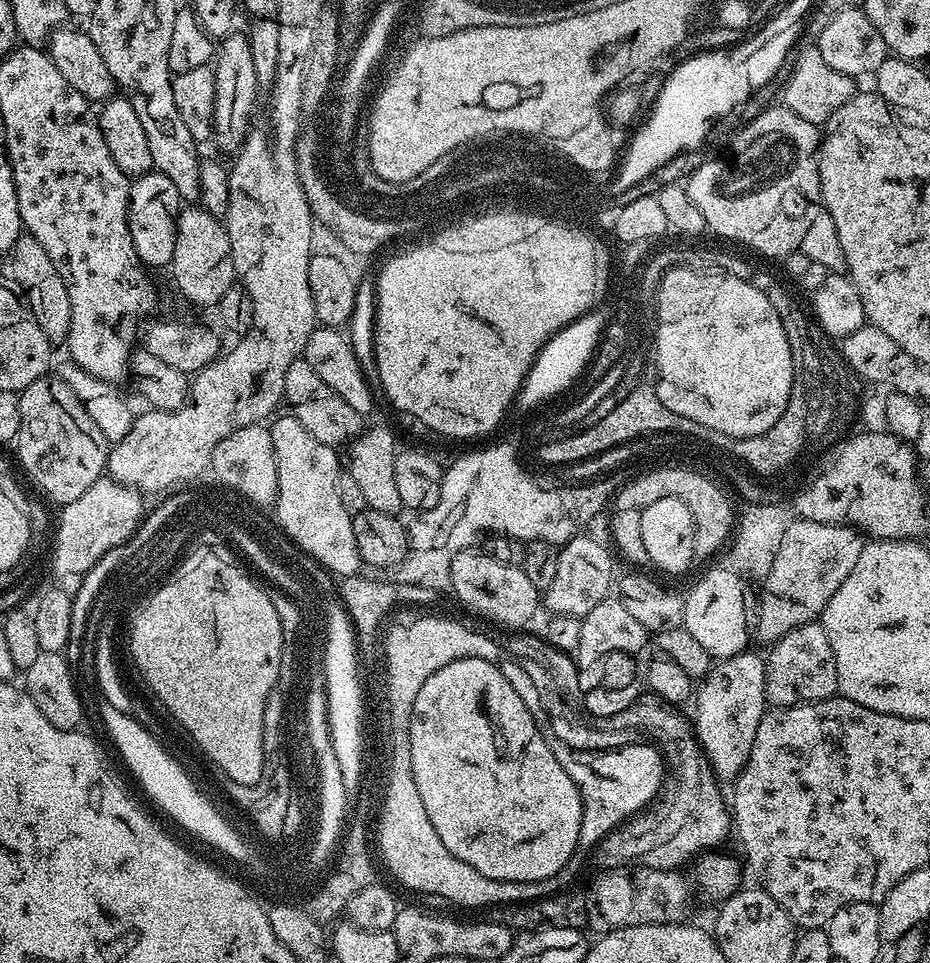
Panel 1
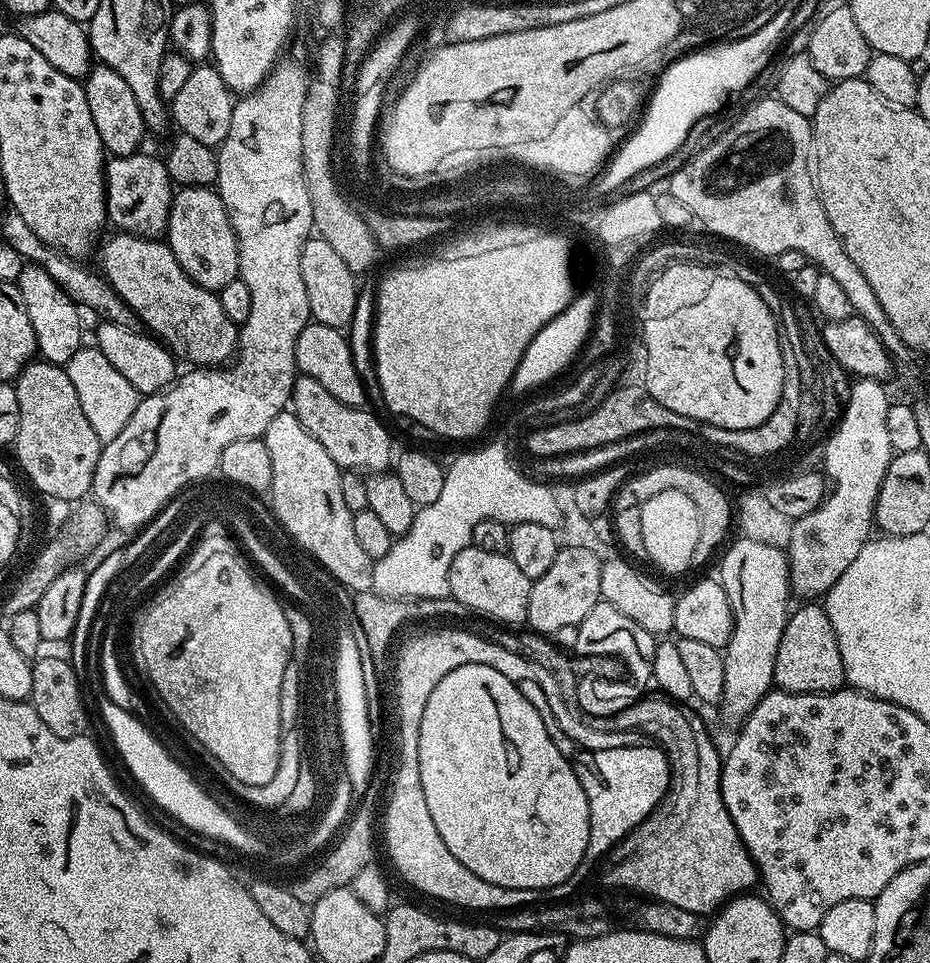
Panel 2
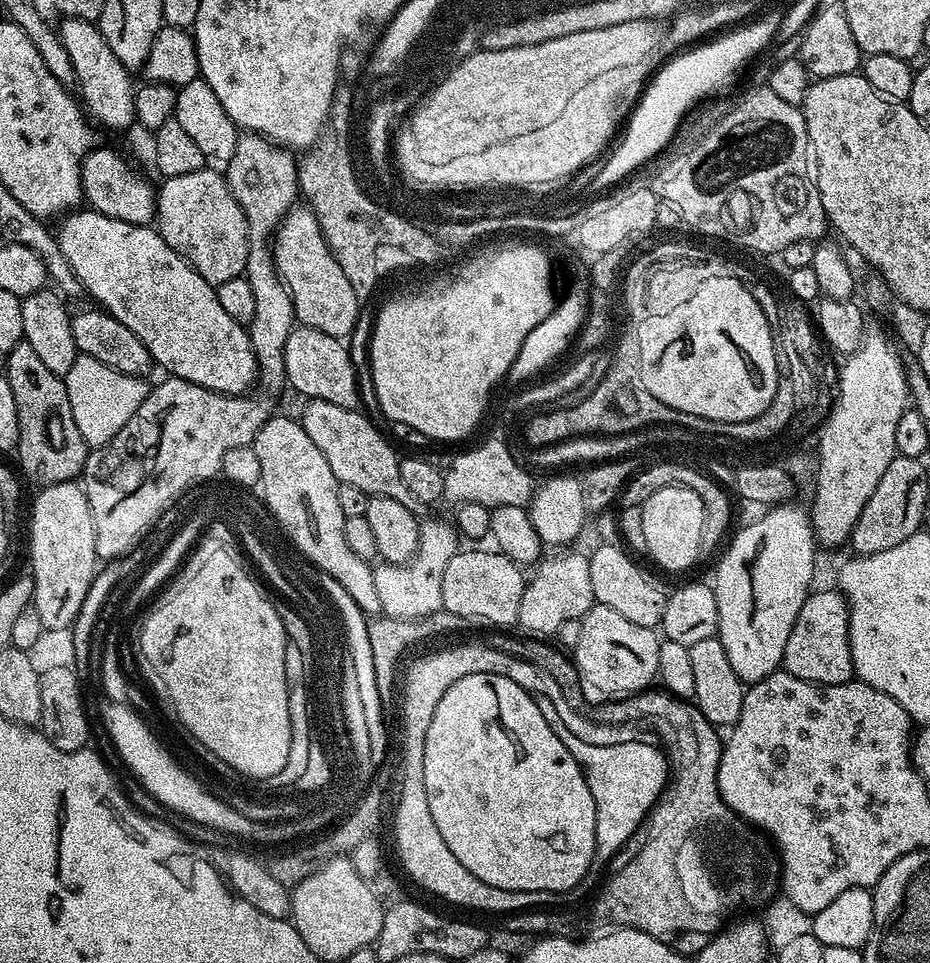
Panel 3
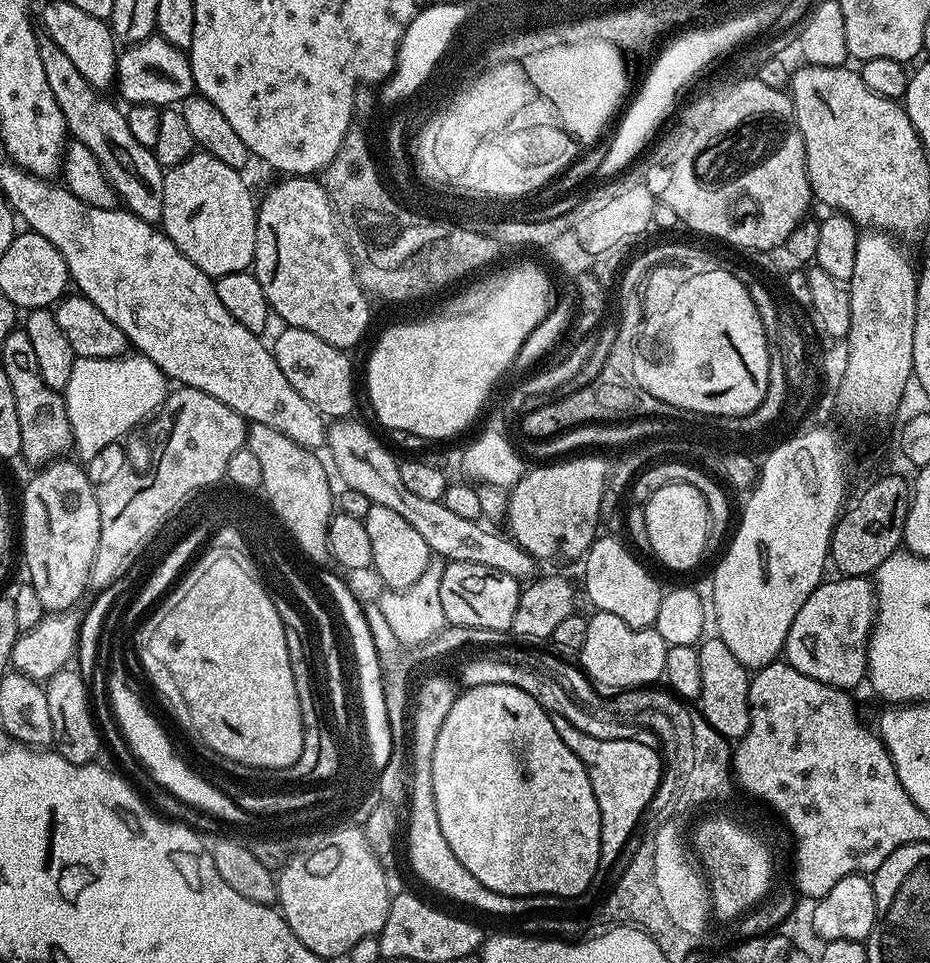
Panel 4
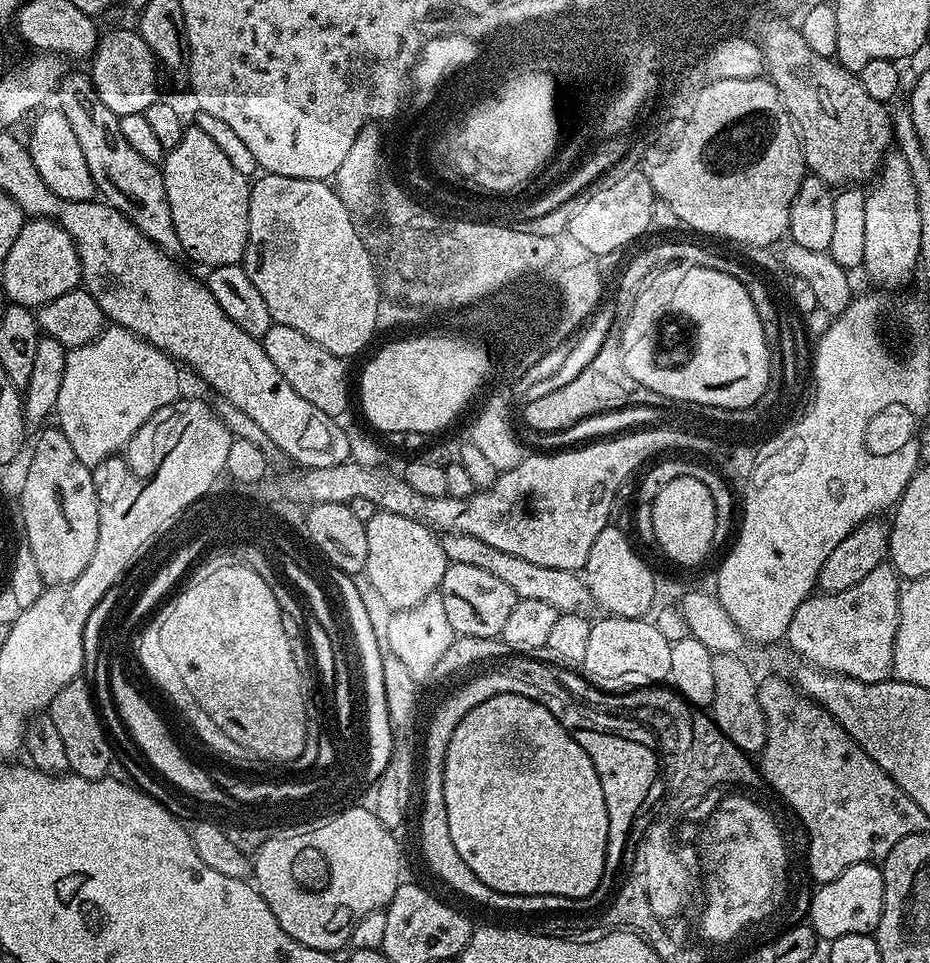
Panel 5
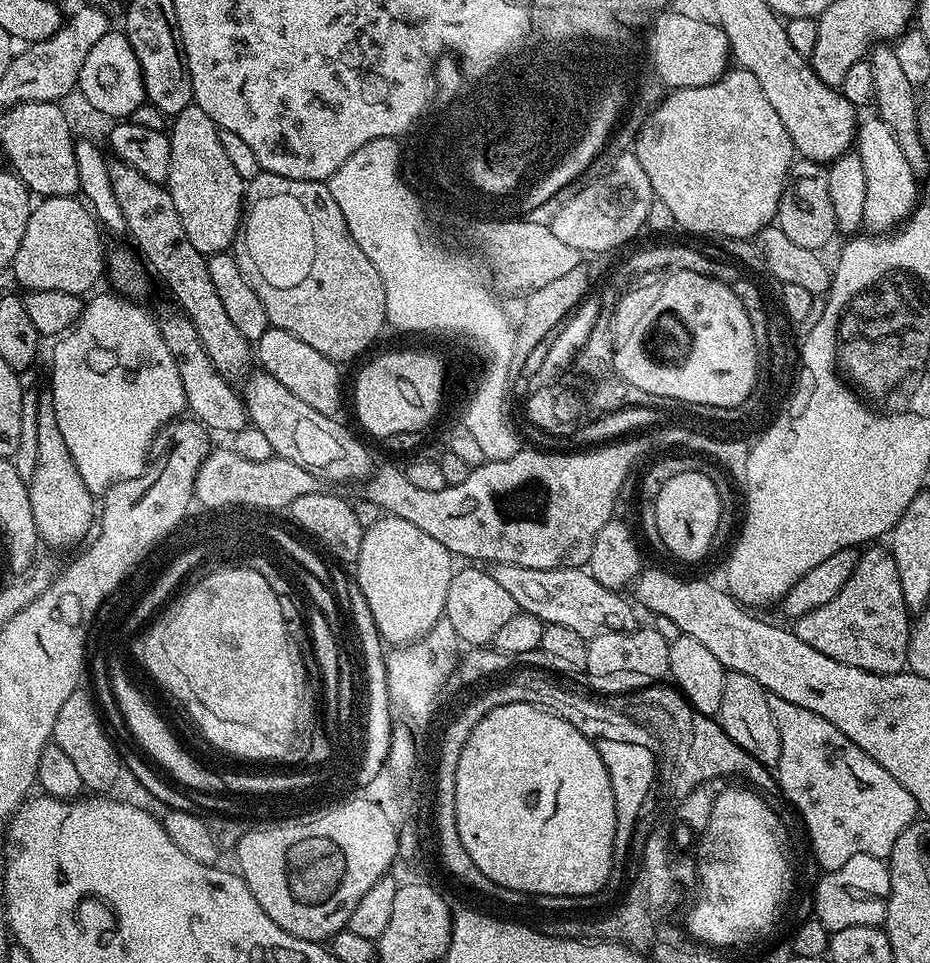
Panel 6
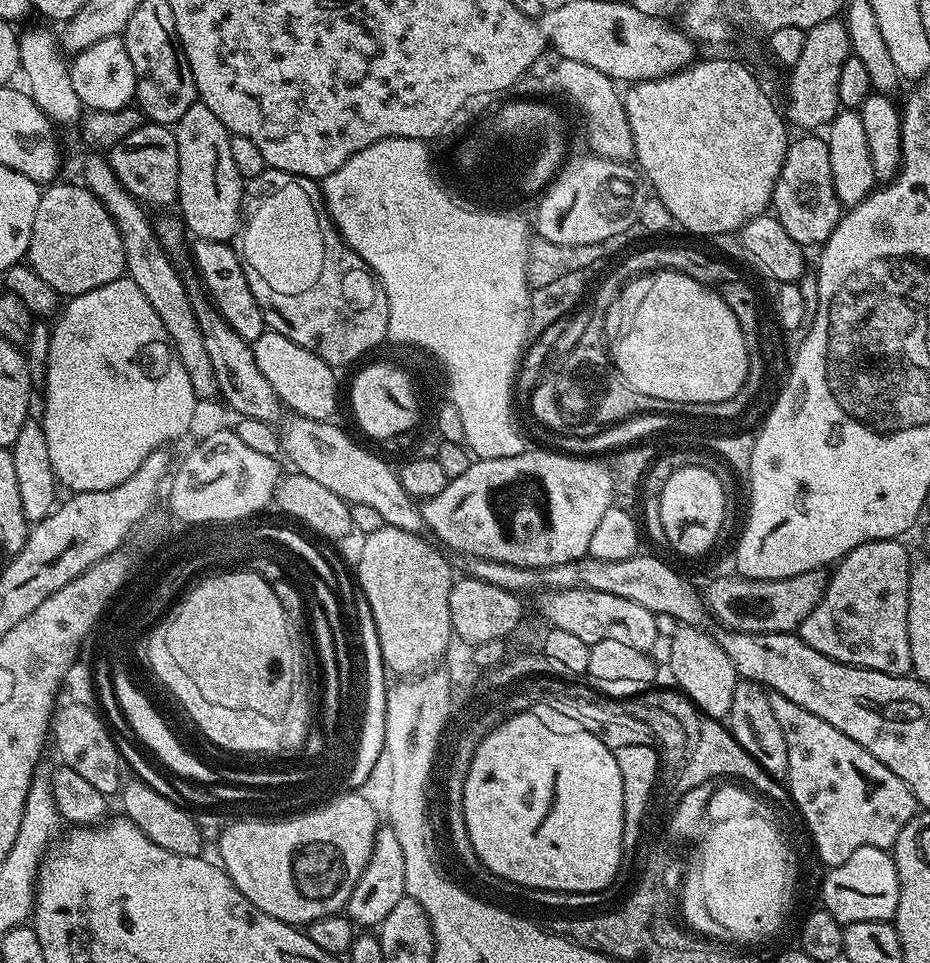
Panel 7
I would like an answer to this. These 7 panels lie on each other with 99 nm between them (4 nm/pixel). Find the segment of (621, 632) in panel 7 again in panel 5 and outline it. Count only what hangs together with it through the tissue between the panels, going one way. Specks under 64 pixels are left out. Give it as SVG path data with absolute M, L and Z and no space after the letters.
M447 533L443 537L444 553L448 555L453 564L465 564L466 566L479 566L489 574L494 574L500 581L506 582L510 590L514 590L517 598L529 600L535 598L538 602L550 602L550 606L556 608L557 613L577 612L587 613L588 607L593 607L594 601L590 590L584 585L583 575L570 570L554 570L546 566L537 566L534 562L526 562L526 558L514 558L514 554L506 554L487 542L481 542L470 534Z

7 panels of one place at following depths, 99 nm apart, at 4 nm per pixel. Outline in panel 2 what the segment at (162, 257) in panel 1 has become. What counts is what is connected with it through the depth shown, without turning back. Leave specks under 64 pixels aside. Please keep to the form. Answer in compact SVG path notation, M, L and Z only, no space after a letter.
M114 156L104 169L104 197L113 229L147 240L163 237L168 231L174 185L163 159L157 156Z

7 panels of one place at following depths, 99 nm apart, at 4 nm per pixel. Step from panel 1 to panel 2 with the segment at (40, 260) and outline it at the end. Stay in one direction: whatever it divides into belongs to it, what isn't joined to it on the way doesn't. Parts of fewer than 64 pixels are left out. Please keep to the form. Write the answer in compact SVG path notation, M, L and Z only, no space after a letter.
M25 263L24 269L14 281L16 288L22 294L22 302L26 302L26 314L30 314L30 326L34 326L36 335L36 351L49 364L66 366L70 358L82 346L80 340L81 309L68 297L66 290L42 270L42 266Z

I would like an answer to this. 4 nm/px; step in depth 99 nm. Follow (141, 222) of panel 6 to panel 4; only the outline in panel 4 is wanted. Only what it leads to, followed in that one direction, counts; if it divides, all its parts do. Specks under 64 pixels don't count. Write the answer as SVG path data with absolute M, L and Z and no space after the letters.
M44 38L40 41L42 67L46 69L46 82L50 82L50 94L66 118L68 135L72 140L82 142L98 162L104 177L116 192L117 201L127 211L149 222L159 221L162 214L162 186L165 169L161 168L156 153L142 146L134 134L130 134L127 115L119 112L108 100L103 100L101 93L74 67L70 57L53 40Z

